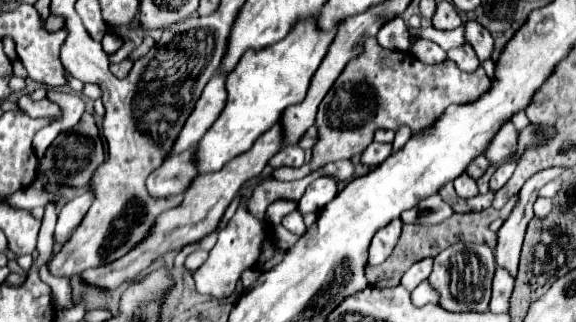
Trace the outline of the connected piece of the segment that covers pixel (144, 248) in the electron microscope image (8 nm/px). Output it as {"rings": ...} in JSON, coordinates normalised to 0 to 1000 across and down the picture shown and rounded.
{"rings":[[[477,385],[477,398],[464,404],[457,422],[450,422],[450,435],[443,435],[443,447],[439,447],[439,460],[432,472],[422,472],[418,484],[408,484],[380,534],[370,534],[370,540],[359,540],[359,547],[342,547],[332,565],[332,578],[321,590],[318,627],[311,640],[304,640],[304,646],[286,652],[280,671],[273,671],[273,683],[262,702],[259,727],[227,783],[220,783],[214,801],[186,820],[186,826],[148,839],[141,851],[141,870],[158,882],[158,888],[168,888],[175,901],[200,901],[210,882],[231,870],[241,845],[259,832],[273,801],[286,795],[290,783],[314,776],[325,758],[352,745],[359,727],[366,727],[366,720],[373,720],[380,708],[380,689],[384,689],[391,652],[398,646],[401,621],[415,602],[415,584],[429,559],[446,553],[457,534],[457,522],[464,516],[467,491],[477,472],[484,472],[488,460],[491,460],[488,398],[484,398],[484,385]]]}

